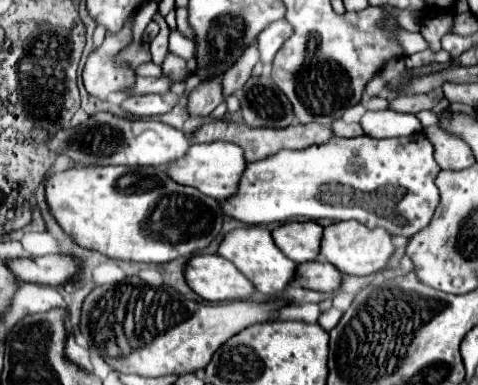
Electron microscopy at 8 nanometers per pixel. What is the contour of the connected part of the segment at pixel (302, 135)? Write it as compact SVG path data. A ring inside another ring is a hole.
M213 121L213 123L203 125L191 137L193 143L211 143L211 141L219 141L219 139L231 141L231 143L243 147L247 161L261 161L261 159L267 159L267 157L279 153L281 149L305 149L305 147L315 145L315 143L327 143L329 139L333 139L333 131L331 131L331 127L323 127L319 123L307 123L307 125L297 123L297 125L289 125L287 129L267 129L267 127L251 129L247 125L237 125L237 123L227 123L227 121Z

